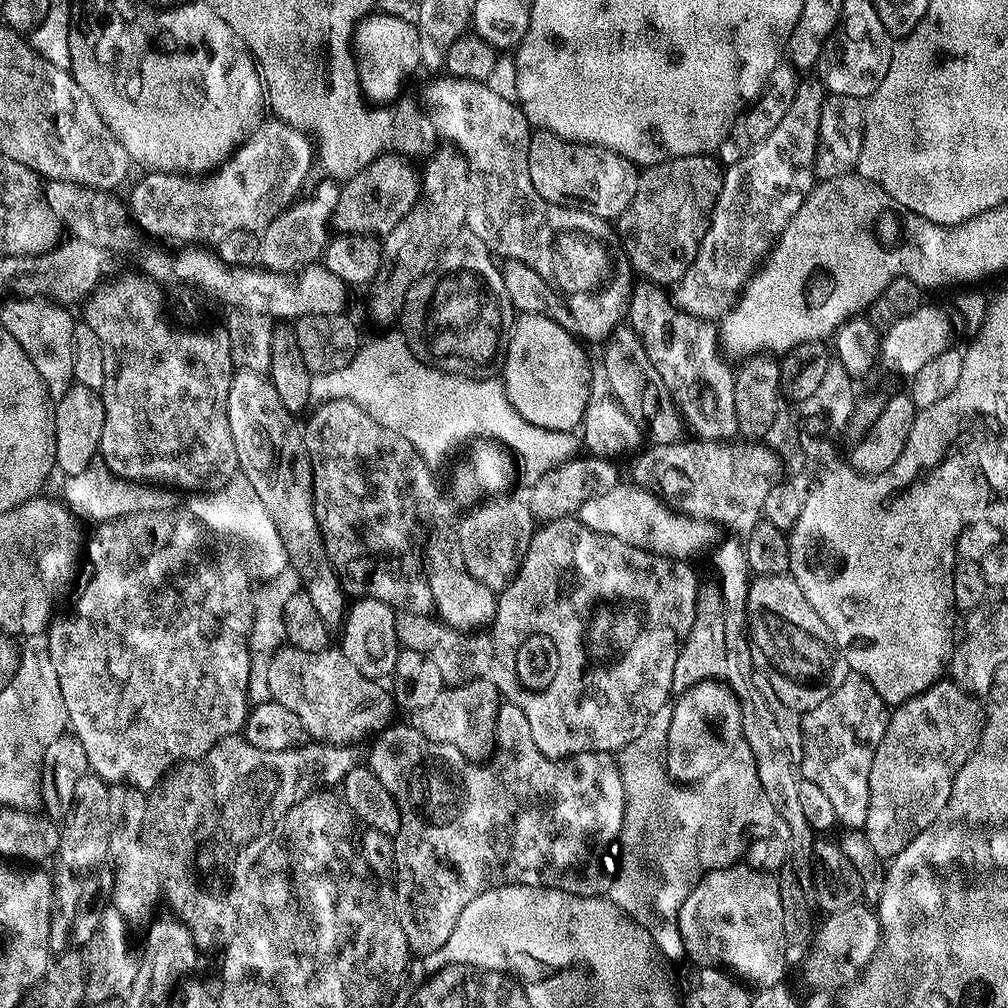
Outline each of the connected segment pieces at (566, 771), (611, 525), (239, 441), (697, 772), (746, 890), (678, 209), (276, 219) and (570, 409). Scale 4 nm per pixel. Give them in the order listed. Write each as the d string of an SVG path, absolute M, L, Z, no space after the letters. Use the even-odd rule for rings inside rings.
M508 704L506 708L506 716L508 712L508 741L503 741L502 747L491 757L490 762L481 766L479 763L471 760L465 760L462 753L454 750L454 746L446 746L445 744L435 744L427 740L422 733L411 726L405 728L395 728L389 726L379 733L371 741L372 749L368 752L367 767L371 768L372 773L378 778L378 782L382 782L382 786L386 786L386 790L390 790L390 798L394 798L394 802L398 806L398 814L400 815L400 828L396 831L396 835L392 841L394 846L394 858L396 859L396 867L394 869L394 885L396 884L396 904L394 903L394 911L396 921L402 926L402 934L406 934L406 942L408 943L409 953L415 954L417 957L428 956L431 952L437 952L442 946L446 946L446 938L450 938L452 927L458 922L458 918L462 914L462 910L466 910L466 906L470 906L470 902L474 902L474 898L478 898L483 892L489 888L501 888L507 884L521 884L522 886L538 886L539 888L553 888L560 890L566 894L578 894L579 896L598 896L602 892L602 880L600 884L600 851L607 846L608 843L615 841L620 832L621 822L623 820L623 792L621 790L621 782L619 769L615 766L613 757L606 752L579 752L573 756L565 756L563 760L552 760L546 754L542 754L542 750L538 750L538 746L534 746L534 740L530 734L530 722L526 722L526 714L522 714L522 710L517 704Z
M617 483L610 490L591 496L580 508L578 519L590 530L610 534L630 546L653 552L655 556L692 558L688 556L698 555L715 538L718 528L713 521L701 520L699 516L677 510L657 493L635 483L627 483Z
M243 370L237 371L232 378L232 385L230 386L230 394L228 395L228 421L230 422L230 438L232 439L232 456L237 460L238 471L241 472L250 480L250 484L254 486L258 497L262 500L266 510L269 511L270 518L273 519L274 526L277 527L278 534L281 536L282 542L285 544L286 554L288 555L288 562L291 568L296 571L297 577L302 581L303 591L310 594L310 602L314 602L314 610L318 612L318 618L325 625L328 630L339 629L343 625L346 615L346 593L340 586L340 579L336 577L336 572L332 569L332 563L328 560L328 555L324 549L324 539L320 533L320 527L316 521L316 515L312 509L312 467L310 466L310 458L308 451L304 445L304 433L301 425L296 425L295 415L283 405L282 399L278 396L278 391L274 388L269 377L259 372L245 372Z
M716 678L691 684L675 700L668 718L666 752L670 759L666 767L673 777L684 782L695 782L721 764L737 740L741 739L740 707L727 683Z
M713 867L703 873L692 885L686 902L682 902L680 912L676 916L674 927L680 931L684 952L696 966L721 969L747 982L753 989L777 987L783 981L780 979L784 976L784 947L786 947L782 926L782 900L778 898L777 877L762 872L759 868L720 867Z
M712 154L675 156L673 160L647 165L640 172L638 190L634 190L634 202L630 202L627 210L618 217L618 235L624 245L624 253L632 261L637 273L642 272L647 281L661 286L675 285L684 277L698 254L723 181L722 165Z
M335 183L320 184L312 196L297 199L291 206L277 211L259 233L259 263L267 269L294 270L299 266L319 261L330 239L330 219L338 204L340 188Z
M523 314L515 317L516 325L511 325L510 335L506 340L506 351L502 356L504 374L502 381L505 394L528 424L542 426L546 430L566 430L567 432L579 429L584 419L584 410L588 405L588 360L580 349L581 341L565 325L554 322L538 314Z

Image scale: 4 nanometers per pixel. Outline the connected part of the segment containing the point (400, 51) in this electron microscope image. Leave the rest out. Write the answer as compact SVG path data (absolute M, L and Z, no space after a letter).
M373 11L353 27L350 43L352 55L356 58L356 79L360 81L363 99L373 105L391 105L401 95L400 86L404 78L421 67L418 34L411 20Z

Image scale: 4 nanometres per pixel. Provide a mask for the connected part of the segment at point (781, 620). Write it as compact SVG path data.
M791 574L756 576L748 586L744 618L752 667L763 679L770 682L771 695L777 696L786 707L793 708L796 714L803 714L809 708L818 706L818 702L822 702L822 698L826 698L830 691L828 679L832 676L833 649L830 647L828 628L822 618L818 618L814 606L806 602L806 594L802 594L798 582L794 582Z

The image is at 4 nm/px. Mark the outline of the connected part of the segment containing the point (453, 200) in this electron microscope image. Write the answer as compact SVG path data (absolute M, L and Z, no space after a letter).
M440 146L425 164L428 165L424 168L424 174L422 170L422 187L412 208L389 232L383 233L378 272L366 288L368 316L381 330L395 325L392 323L405 311L409 290L436 263L444 245L465 227L464 193L468 181L468 163L464 161L464 156L455 147Z

